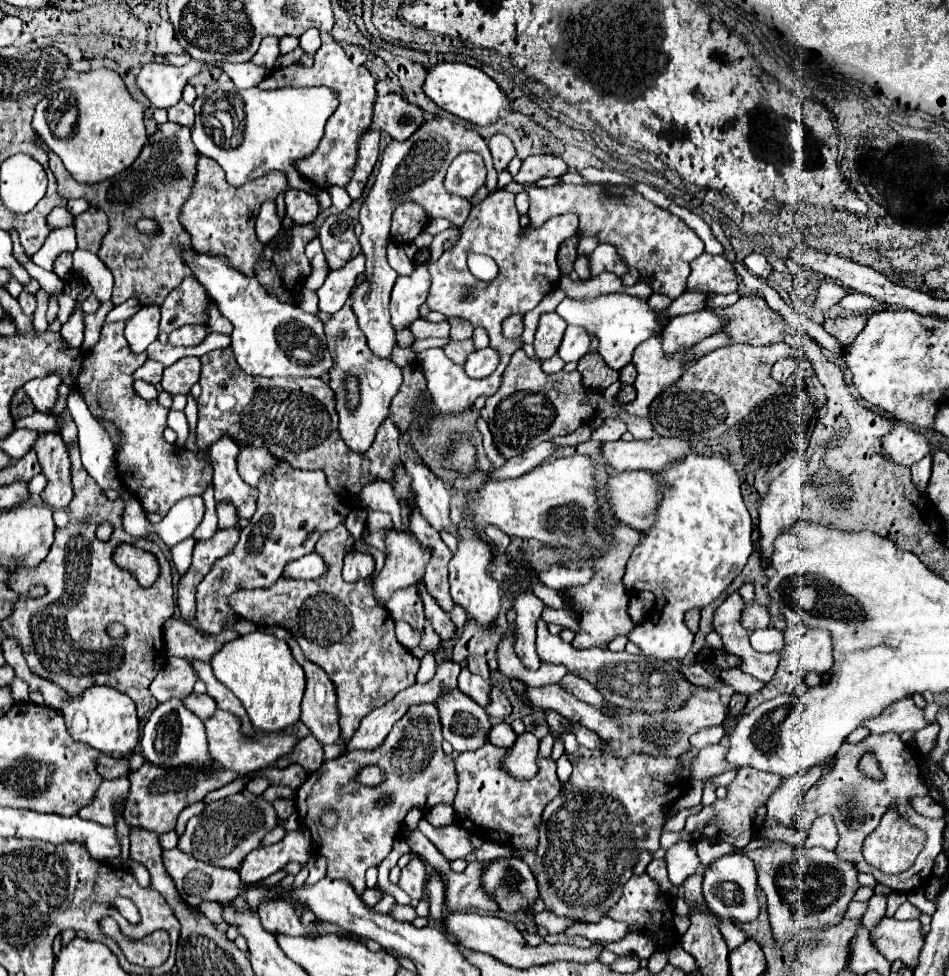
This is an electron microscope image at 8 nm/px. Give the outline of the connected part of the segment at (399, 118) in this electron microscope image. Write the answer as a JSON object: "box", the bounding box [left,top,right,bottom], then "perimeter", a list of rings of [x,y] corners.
{"box":[374,94,426,140],"perimeter":[[[386,94],[376,98],[374,104],[374,128],[386,132],[394,140],[410,138],[426,122],[422,108],[406,102],[398,94]]]}

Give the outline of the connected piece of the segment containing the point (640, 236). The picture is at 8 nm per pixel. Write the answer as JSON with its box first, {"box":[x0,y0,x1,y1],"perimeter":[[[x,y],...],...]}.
{"box":[522,184,704,300],"perimeter":[[[522,184],[522,186],[530,198],[530,210],[528,210],[528,216],[532,220],[530,228],[544,224],[552,216],[560,216],[564,212],[576,212],[580,218],[580,234],[582,236],[598,236],[600,242],[614,244],[618,248],[618,254],[628,262],[628,266],[636,268],[640,274],[646,272],[644,276],[652,278],[650,286],[654,288],[654,292],[666,294],[672,300],[676,300],[686,290],[690,262],[704,252],[704,242],[678,216],[670,214],[664,208],[658,208],[656,204],[648,202],[638,192],[624,192],[622,186],[612,186],[612,184],[588,184],[588,186],[560,184],[560,186],[550,186],[550,188],[540,188],[536,184]]]}

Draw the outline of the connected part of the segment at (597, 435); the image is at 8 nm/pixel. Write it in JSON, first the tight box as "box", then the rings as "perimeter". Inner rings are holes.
{"box":[592,420,626,442],"perimeter":[[[606,420],[600,428],[596,428],[592,432],[592,440],[598,442],[612,442],[612,440],[620,440],[620,436],[626,432],[626,424],[620,420]]]}

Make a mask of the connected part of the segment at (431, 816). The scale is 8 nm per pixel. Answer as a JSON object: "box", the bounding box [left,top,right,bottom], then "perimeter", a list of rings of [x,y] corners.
{"box":[426,804,456,826],"perimeter":[[[440,804],[436,808],[432,808],[428,814],[426,814],[426,820],[434,826],[448,826],[450,822],[456,820],[454,816],[454,808],[452,806],[446,806],[446,804]]]}

